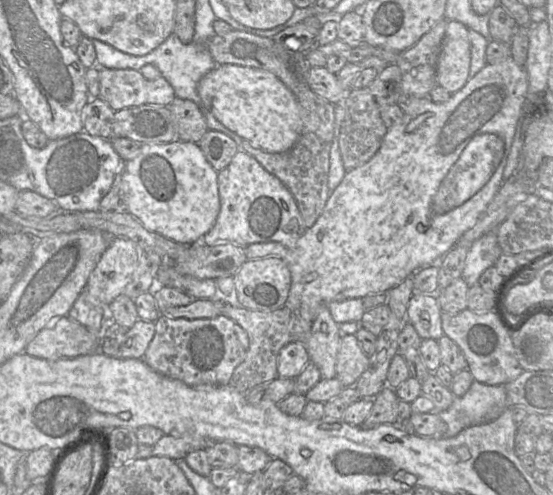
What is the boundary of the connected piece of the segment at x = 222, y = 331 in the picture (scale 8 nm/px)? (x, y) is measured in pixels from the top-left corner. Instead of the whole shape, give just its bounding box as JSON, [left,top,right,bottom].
[142,315,249,385]

